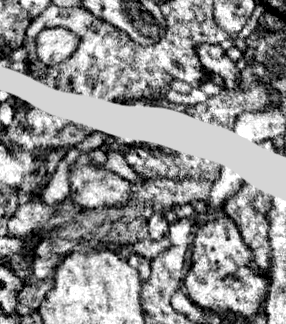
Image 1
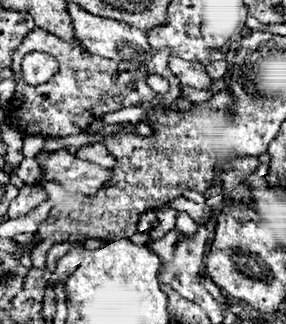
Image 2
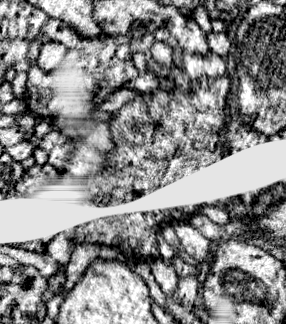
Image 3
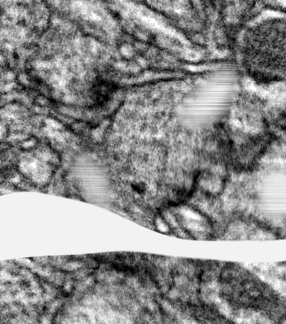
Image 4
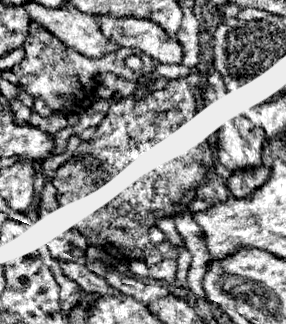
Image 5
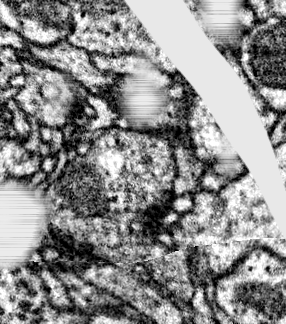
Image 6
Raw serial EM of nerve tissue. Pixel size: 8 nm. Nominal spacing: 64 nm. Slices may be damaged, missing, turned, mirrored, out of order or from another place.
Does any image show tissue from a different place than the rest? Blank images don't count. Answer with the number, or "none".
none

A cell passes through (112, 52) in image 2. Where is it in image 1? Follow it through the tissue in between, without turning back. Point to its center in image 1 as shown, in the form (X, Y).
(143, 20)

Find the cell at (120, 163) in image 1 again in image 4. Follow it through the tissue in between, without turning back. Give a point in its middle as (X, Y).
(97, 136)

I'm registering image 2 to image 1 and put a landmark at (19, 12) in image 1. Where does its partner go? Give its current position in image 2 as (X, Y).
(2, 31)

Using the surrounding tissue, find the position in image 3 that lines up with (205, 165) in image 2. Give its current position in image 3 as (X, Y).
(215, 152)

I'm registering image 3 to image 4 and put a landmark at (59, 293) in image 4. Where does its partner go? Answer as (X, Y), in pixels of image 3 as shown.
(61, 290)

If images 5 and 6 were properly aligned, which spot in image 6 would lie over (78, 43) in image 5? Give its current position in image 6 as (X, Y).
(67, 69)

